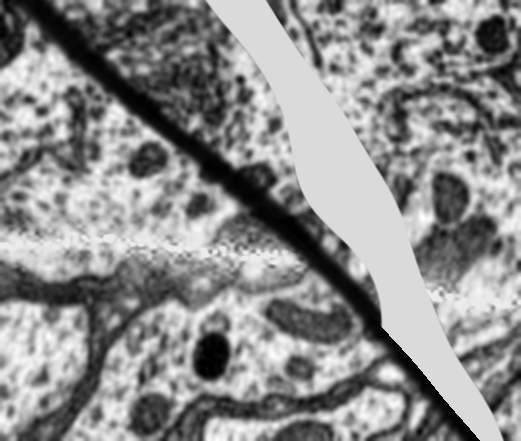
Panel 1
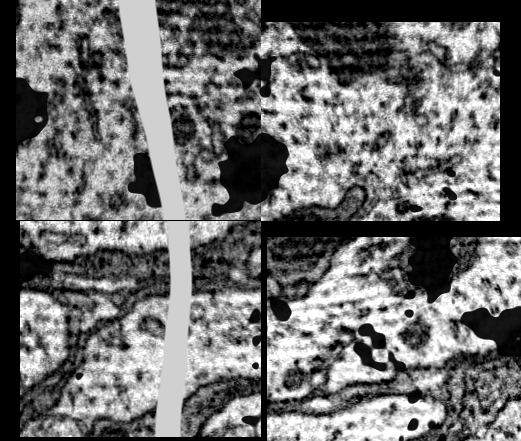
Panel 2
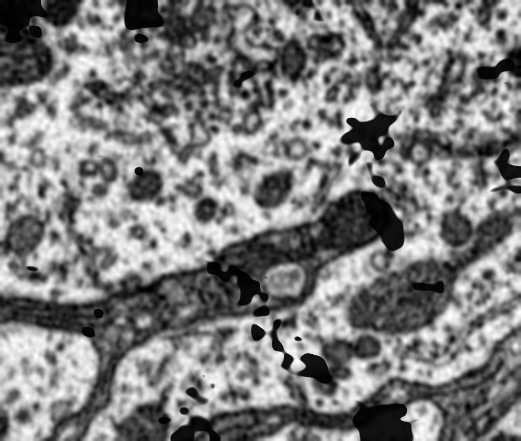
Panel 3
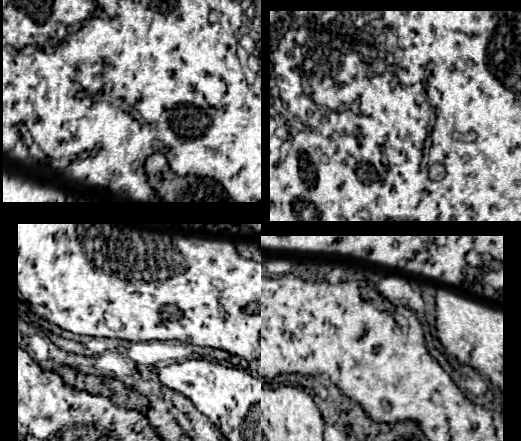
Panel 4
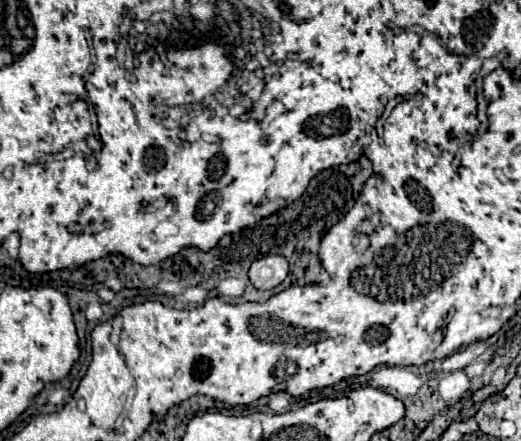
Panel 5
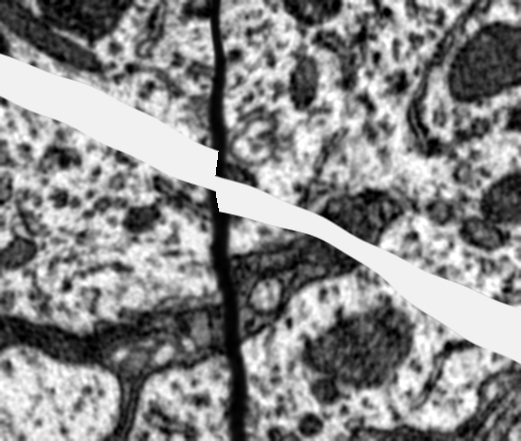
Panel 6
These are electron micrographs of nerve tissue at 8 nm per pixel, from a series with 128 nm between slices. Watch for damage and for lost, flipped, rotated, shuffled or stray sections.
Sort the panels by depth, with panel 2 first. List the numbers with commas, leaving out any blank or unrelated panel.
2, 4, 5, 1, 3, 6

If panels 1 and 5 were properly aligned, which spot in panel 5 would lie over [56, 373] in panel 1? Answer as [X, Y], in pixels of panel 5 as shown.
[57, 355]

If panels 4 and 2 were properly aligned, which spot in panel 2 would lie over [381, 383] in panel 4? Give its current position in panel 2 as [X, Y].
[136, 395]

